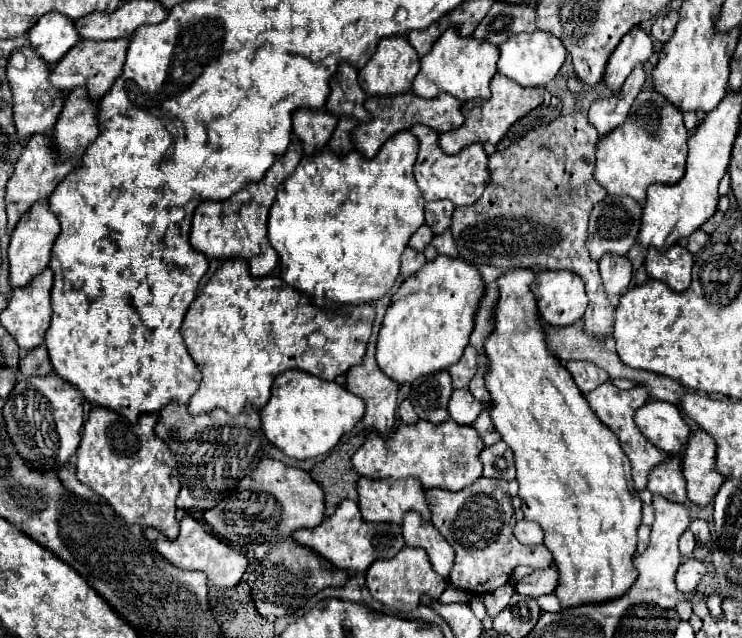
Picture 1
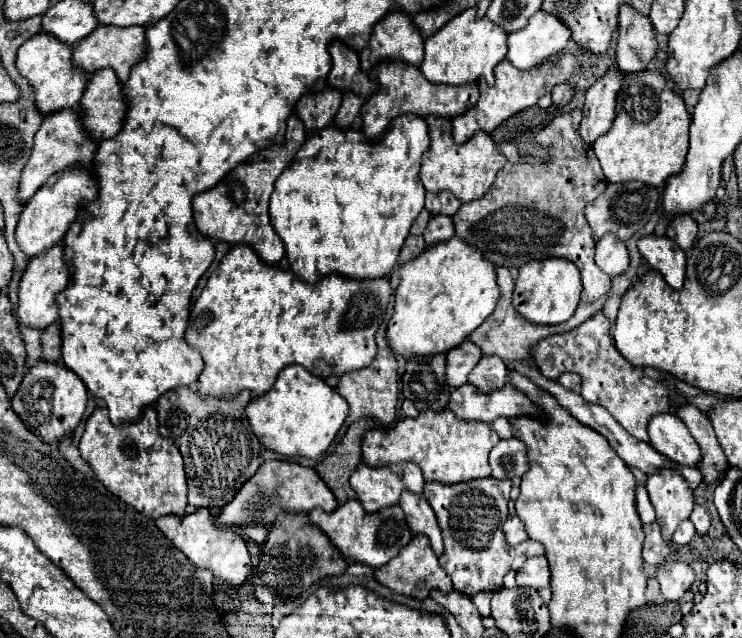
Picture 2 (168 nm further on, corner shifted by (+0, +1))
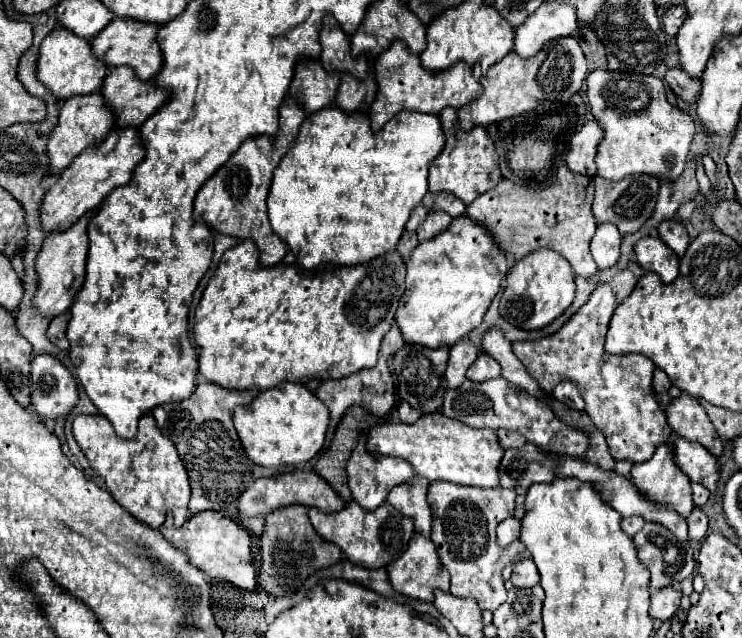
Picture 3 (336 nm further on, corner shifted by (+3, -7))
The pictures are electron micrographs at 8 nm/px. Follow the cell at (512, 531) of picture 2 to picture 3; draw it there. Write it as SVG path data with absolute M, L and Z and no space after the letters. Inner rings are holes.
M507 518L497 526L497 542L499 546L507 548L509 544L513 544L519 538L519 528L521 528L521 520L517 518Z

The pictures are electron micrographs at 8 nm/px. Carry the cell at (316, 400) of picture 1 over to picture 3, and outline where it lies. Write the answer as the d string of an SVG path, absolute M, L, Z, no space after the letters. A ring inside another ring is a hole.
M281 382L275 388L259 392L259 396L249 406L237 406L233 410L233 424L241 438L241 444L247 452L247 456L261 466L279 468L279 466L295 466L309 462L325 444L327 428L329 428L329 408L321 404L321 400L307 390L303 384L295 382Z

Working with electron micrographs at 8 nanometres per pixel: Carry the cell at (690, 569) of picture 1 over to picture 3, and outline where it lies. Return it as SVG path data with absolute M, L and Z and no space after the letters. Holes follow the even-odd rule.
M673 586L661 588L651 594L649 614L651 614L651 618L669 620L677 612L679 604L681 604L681 592L677 588L673 588Z

